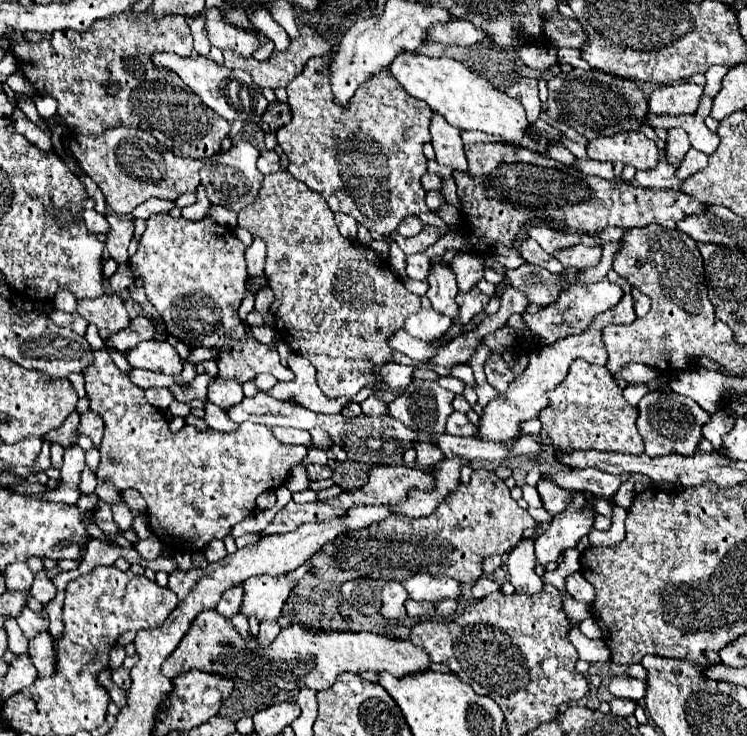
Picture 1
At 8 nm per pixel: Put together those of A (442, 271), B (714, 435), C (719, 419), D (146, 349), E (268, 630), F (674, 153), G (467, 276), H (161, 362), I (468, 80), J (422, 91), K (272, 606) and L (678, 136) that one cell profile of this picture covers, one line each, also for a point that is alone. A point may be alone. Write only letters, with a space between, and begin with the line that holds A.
A
B C
D H
E
F L
G
I J
K

